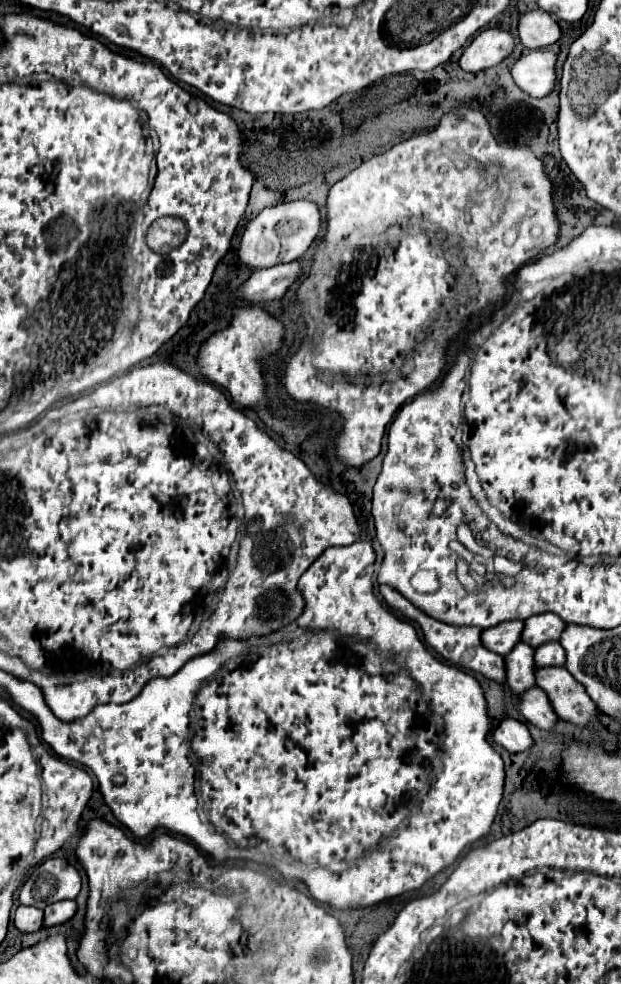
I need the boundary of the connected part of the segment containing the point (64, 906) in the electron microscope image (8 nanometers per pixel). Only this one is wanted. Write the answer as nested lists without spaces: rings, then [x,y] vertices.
[[[61,900],[61,902],[49,904],[45,908],[43,926],[49,928],[49,926],[55,926],[55,924],[63,924],[63,922],[67,922],[75,914],[75,910],[77,910],[75,900]]]

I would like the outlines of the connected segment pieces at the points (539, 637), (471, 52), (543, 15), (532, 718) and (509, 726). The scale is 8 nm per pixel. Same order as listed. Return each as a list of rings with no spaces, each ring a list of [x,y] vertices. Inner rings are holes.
[[[535,614],[533,618],[529,618],[529,622],[525,622],[521,640],[531,648],[537,648],[549,640],[559,640],[563,628],[565,622],[561,622],[557,614]]]
[[[499,28],[481,30],[463,50],[459,66],[465,72],[481,72],[497,66],[513,50],[513,36]]]
[[[537,8],[521,14],[519,18],[519,40],[523,46],[537,50],[537,48],[547,48],[555,44],[561,36],[559,24],[551,18],[549,12]]]
[[[531,686],[525,690],[525,694],[517,696],[517,710],[527,722],[541,730],[549,730],[557,722],[557,714],[553,712],[545,692],[539,686]]]
[[[503,718],[499,726],[491,730],[491,740],[503,746],[507,752],[523,752],[533,744],[533,738],[527,726],[513,718]]]

